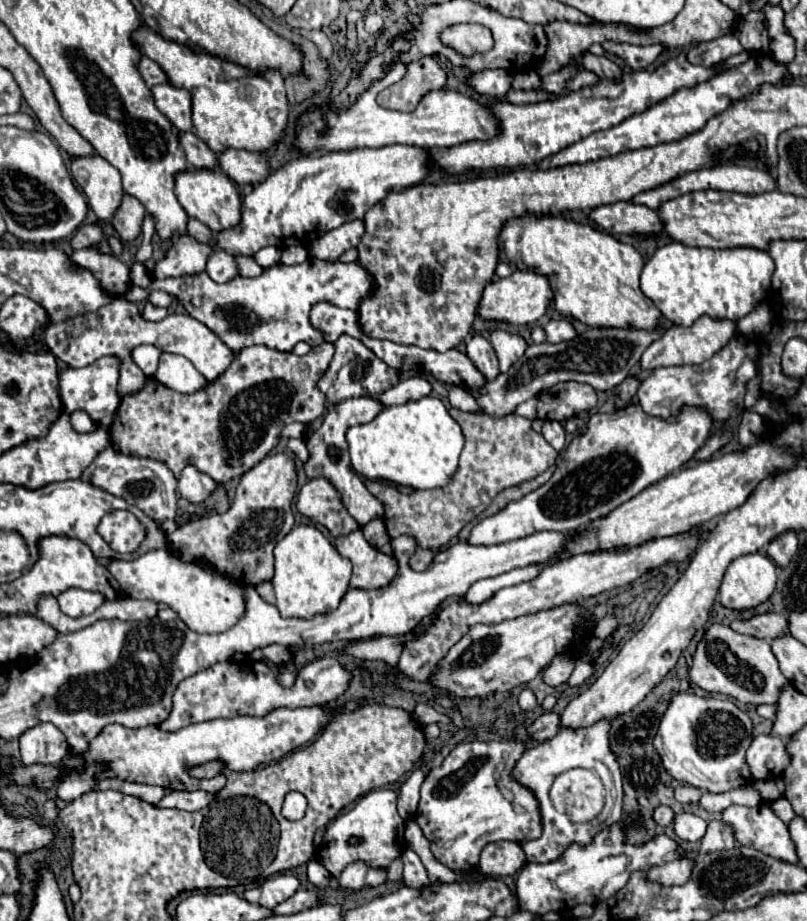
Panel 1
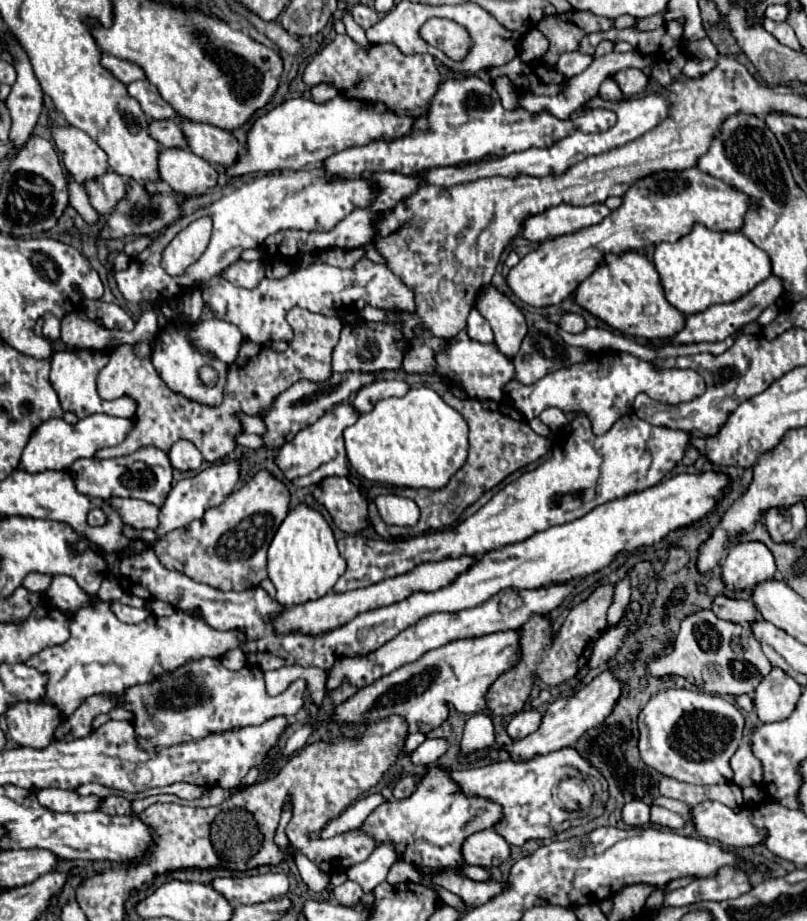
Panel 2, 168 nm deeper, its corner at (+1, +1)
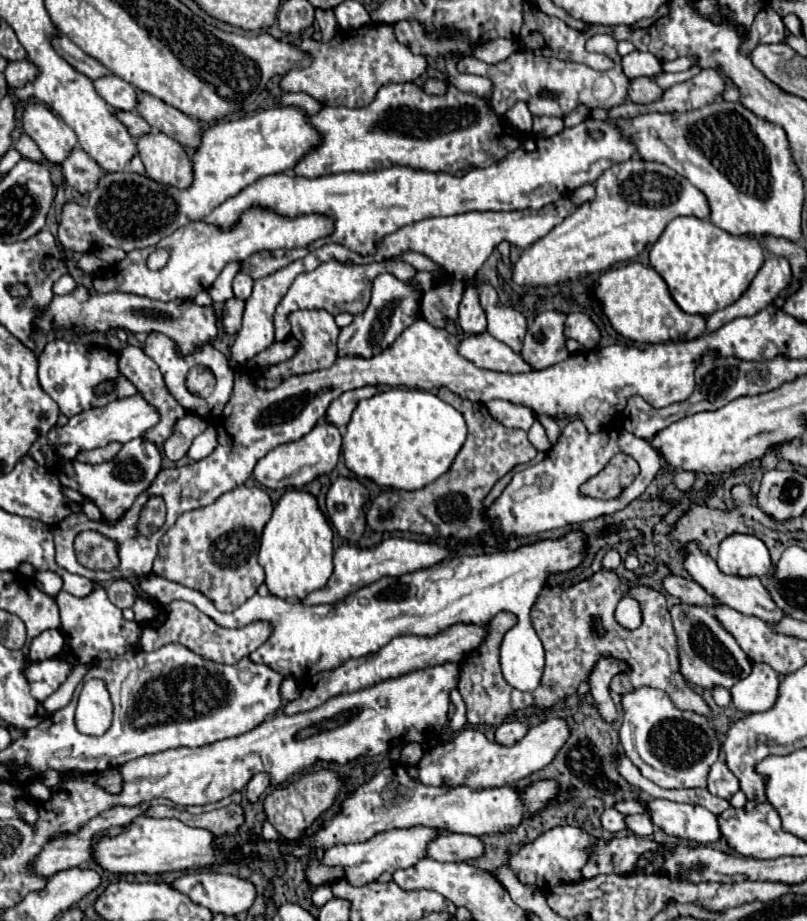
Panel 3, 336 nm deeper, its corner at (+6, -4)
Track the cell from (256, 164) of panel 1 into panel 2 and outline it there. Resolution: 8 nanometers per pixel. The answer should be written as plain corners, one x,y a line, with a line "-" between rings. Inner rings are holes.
180,120
180,124
184,136
188,138
190,150
200,158
220,166
230,166
238,160
240,142
230,132
224,132
210,124
196,124
188,120

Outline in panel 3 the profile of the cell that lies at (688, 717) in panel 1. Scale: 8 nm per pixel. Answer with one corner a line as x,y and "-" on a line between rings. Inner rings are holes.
653,687
623,693
621,709
621,747
643,777
663,789
707,787
707,771
717,761
721,743
707,717
677,709
665,691

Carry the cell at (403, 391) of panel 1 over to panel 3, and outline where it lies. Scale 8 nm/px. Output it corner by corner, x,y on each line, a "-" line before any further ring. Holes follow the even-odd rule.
361,387
361,389
343,393
329,405
329,409
325,413
325,421
333,423
335,427
345,427
351,419
351,411
355,409
355,403
359,403
361,399
369,399
375,393
377,393
375,387

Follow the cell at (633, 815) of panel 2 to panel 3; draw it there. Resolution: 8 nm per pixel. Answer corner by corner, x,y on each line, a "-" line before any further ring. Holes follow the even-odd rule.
603,809
603,813
601,813
601,825
603,825
603,829
607,829
611,833
617,833
617,831
625,829
623,819
625,817
615,809

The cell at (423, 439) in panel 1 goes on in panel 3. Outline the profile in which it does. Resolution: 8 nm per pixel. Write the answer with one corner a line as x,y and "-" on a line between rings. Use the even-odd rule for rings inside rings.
389,389
357,403
343,435
345,465
381,487
417,491
441,477
467,437
463,415
437,395
419,389

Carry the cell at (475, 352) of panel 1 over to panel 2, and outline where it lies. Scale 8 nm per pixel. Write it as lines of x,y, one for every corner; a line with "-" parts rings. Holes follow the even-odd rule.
472,308
472,314
468,316
466,332
476,342
482,342
482,344
492,344
494,342
494,336
492,336
492,330
490,330
488,322
480,316
480,312
476,308

